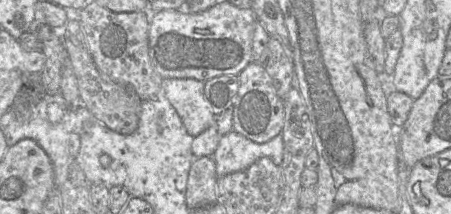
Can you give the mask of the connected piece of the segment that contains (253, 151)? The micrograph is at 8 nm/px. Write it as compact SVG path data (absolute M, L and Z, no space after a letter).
M232 130L220 138L213 155L217 176L245 170L262 157L269 157L281 166L283 150L282 133L265 143L257 143Z

